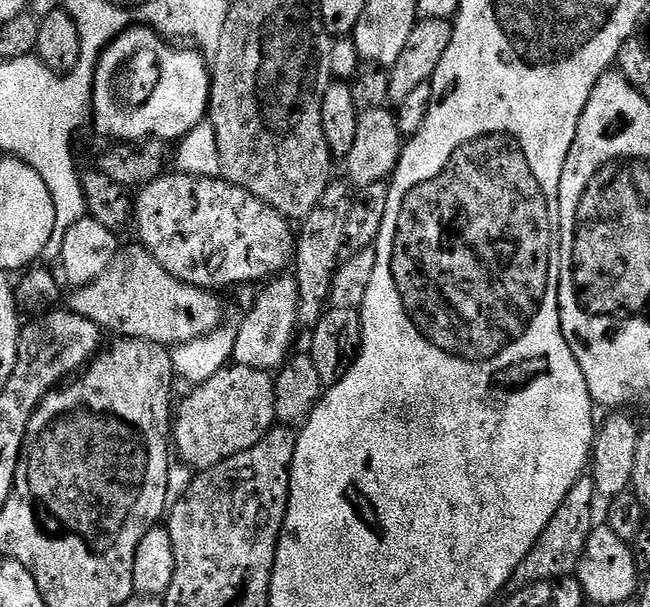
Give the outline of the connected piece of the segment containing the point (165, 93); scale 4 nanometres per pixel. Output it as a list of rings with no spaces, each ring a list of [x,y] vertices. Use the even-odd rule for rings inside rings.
[[[132,26],[124,32],[123,42],[128,43],[128,56],[135,58],[139,52],[145,51],[148,59],[162,58],[162,68],[164,68],[164,80],[160,86],[160,94],[155,98],[155,103],[159,103],[160,112],[154,112],[154,127],[149,130],[149,135],[158,140],[163,140],[165,136],[174,136],[176,139],[188,135],[194,131],[198,125],[205,123],[210,112],[210,101],[212,99],[212,73],[209,61],[204,61],[205,57],[199,51],[187,52],[184,48],[175,48],[175,43],[169,42],[164,36],[156,32],[149,26]]]

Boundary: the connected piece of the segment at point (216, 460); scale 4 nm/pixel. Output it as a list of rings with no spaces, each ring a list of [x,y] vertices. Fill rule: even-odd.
[[[227,366],[204,384],[195,385],[184,404],[184,413],[179,413],[174,424],[174,440],[180,443],[180,452],[196,470],[217,468],[218,465],[255,446],[264,435],[271,432],[277,423],[276,382],[271,371],[263,368]]]

